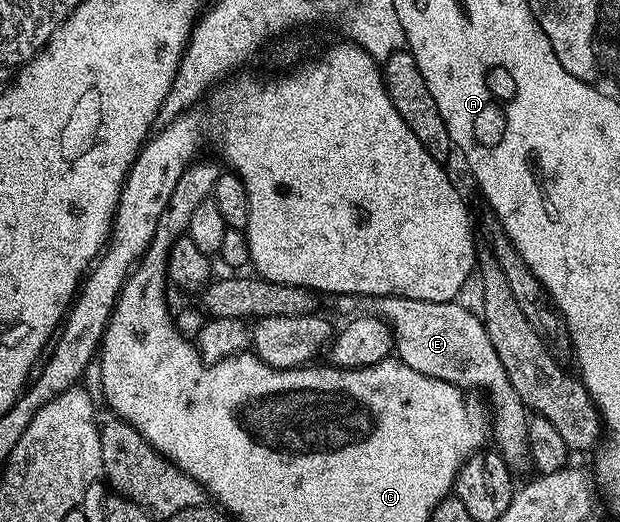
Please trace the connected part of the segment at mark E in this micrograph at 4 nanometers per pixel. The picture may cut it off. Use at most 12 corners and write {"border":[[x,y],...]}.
{"border":[[339,295],[390,324],[404,365],[494,406],[507,464],[527,458],[528,410],[462,301]]}

